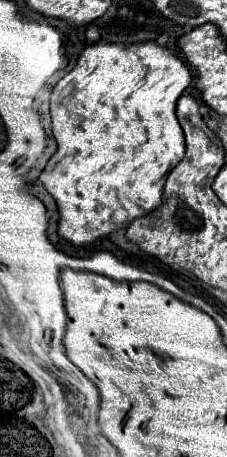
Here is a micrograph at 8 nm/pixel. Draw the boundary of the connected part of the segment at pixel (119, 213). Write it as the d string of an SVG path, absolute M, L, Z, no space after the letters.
M147 41L147 43L133 43L133 45L123 45L123 43L95 43L89 45L81 55L79 61L75 65L73 71L69 71L53 89L51 93L51 129L53 135L57 139L57 153L49 159L47 167L41 171L39 181L45 185L45 189L51 193L51 197L57 203L57 211L59 211L59 237L63 237L65 241L73 243L76 247L85 247L93 243L99 237L107 237L109 233L129 225L133 219L151 213L153 209L157 209L161 205L161 193L163 193L163 185L167 181L167 173L181 161L181 157L185 155L185 137L183 137L183 129L175 117L175 101L181 97L181 93L187 89L187 85L191 83L191 73L185 67L185 63L181 61L181 57L165 47L159 47L155 41Z

